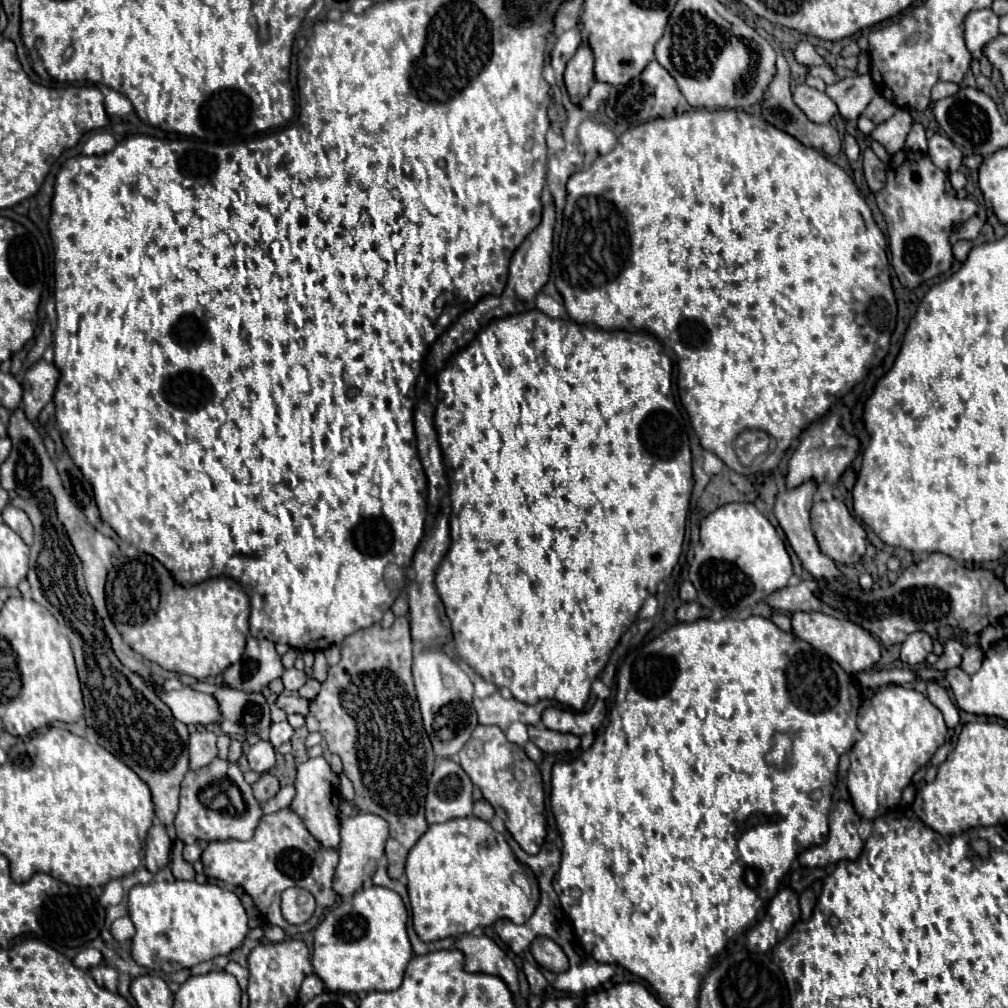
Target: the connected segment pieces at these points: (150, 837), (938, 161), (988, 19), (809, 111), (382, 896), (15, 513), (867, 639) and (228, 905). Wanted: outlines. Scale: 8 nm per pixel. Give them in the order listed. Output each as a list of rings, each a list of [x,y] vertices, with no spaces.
[[[155,822],[147,834],[147,846],[145,846],[145,866],[149,872],[159,872],[169,864],[169,852],[171,852],[171,840],[167,836],[167,830],[163,824]]]
[[[935,134],[933,138],[929,138],[927,156],[943,172],[955,172],[955,170],[959,170],[961,160],[963,160],[961,150],[947,136],[941,136],[941,134]]]
[[[991,8],[973,10],[965,18],[965,42],[975,58],[981,58],[981,48],[999,34],[999,16]]]
[[[799,84],[793,90],[793,100],[815,124],[827,124],[833,114],[837,114],[837,104],[825,92],[819,92],[805,84]]]
[[[371,886],[333,908],[315,930],[313,970],[331,992],[389,992],[401,986],[413,950],[407,936],[407,908],[395,890]]]
[[[11,504],[3,510],[3,522],[23,538],[23,542],[27,546],[33,544],[33,524],[29,520],[29,516],[21,510],[21,508],[13,508]]]
[[[795,612],[791,616],[793,634],[805,642],[809,642],[815,650],[827,654],[831,660],[835,660],[847,674],[857,674],[861,670],[871,668],[881,658],[879,642],[859,624],[849,620],[837,620],[833,616],[827,616],[823,612]]]
[[[151,882],[133,886],[129,892],[129,918],[135,924],[131,954],[139,966],[165,974],[191,968],[215,956],[237,950],[247,932],[249,918],[241,900],[217,884],[197,882]]]

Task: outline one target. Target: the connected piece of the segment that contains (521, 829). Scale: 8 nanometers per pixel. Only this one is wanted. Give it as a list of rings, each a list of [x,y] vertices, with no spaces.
[[[477,726],[471,740],[459,752],[459,764],[483,792],[483,798],[495,808],[495,814],[505,822],[515,842],[527,854],[537,854],[545,840],[545,792],[541,772],[525,750],[509,742],[499,726]]]

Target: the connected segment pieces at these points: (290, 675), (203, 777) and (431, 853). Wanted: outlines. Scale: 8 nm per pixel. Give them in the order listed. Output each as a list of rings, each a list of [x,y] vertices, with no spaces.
[[[289,668],[289,670],[285,670],[285,672],[283,672],[281,680],[283,680],[283,684],[285,684],[285,690],[287,690],[287,692],[297,692],[297,690],[305,684],[307,676],[305,676],[305,672],[301,672],[301,670]]]
[[[215,758],[201,770],[189,770],[181,784],[179,814],[175,818],[177,838],[183,844],[197,840],[251,840],[263,818],[261,802],[253,796],[251,786],[245,782],[243,772],[229,760]]]
[[[465,816],[465,818],[455,818],[443,824],[431,824],[429,830],[411,848],[407,856],[407,864],[405,864],[415,932],[419,934],[423,942],[433,942],[447,936],[469,934],[471,930],[479,926],[495,924],[499,918],[509,918],[515,924],[527,922],[539,902],[539,886],[533,872],[529,870],[529,894],[527,894],[523,888],[513,884],[511,876],[515,872],[527,874],[527,868],[517,862],[505,836],[493,830],[489,822],[477,816]]]

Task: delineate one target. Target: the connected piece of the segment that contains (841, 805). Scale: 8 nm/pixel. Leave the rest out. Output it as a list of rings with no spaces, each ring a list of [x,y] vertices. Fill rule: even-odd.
[[[847,800],[837,802],[835,810],[829,814],[829,838],[825,844],[807,848],[799,856],[801,866],[829,866],[839,860],[855,860],[863,848],[863,840],[857,834],[857,818],[853,804]]]

